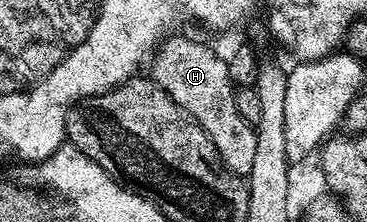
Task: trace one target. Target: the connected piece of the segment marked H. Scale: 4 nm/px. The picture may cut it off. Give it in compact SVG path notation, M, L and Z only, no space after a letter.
M181 35L172 39L170 38L164 44L165 55L156 56L158 59L151 72L152 78L159 85L159 89L163 89L167 97L171 97L171 101L175 101L175 105L179 105L179 109L188 113L201 126L203 133L207 133L207 137L213 142L217 152L221 154L225 168L236 175L249 176L255 161L257 128L246 121L243 113L239 113L239 109L235 109L235 84L229 72L228 58L224 54L221 56L219 52L212 51L207 44L200 43L197 39L184 39Z

